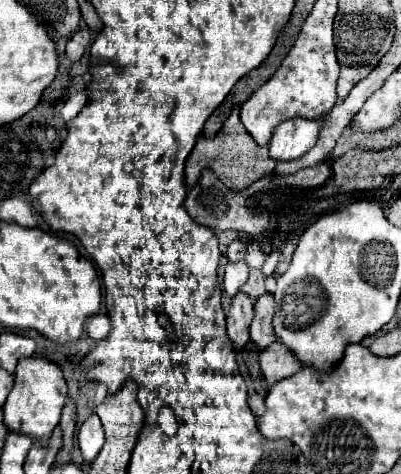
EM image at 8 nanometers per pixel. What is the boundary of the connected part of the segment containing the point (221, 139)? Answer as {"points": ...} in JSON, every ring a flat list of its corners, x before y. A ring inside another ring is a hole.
{"points":[[235,106,229,114,229,118,225,120,223,128,219,130,219,134,215,134,213,138,199,138,195,148,191,150,187,162,185,162,185,184,193,186,201,174,203,168,213,168,215,174,223,180,223,184,231,190,243,190,245,186,249,186,251,182,267,176,273,172,275,168,275,160,271,160,269,150,261,148,245,130,245,126,239,120,239,106]]}

